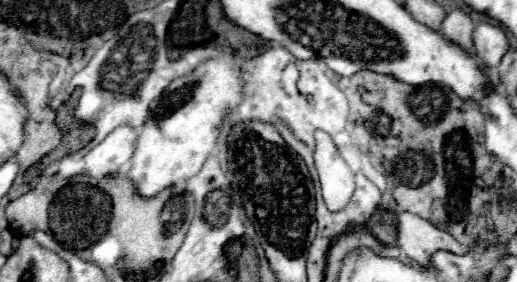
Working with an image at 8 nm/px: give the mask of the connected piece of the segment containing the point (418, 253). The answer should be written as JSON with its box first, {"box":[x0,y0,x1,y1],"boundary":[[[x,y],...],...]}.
{"box":[396,212,468,266],"boundary":[[[398,212],[396,216],[396,244],[410,260],[422,266],[428,266],[428,260],[436,250],[450,250],[454,254],[464,254],[468,250],[462,248],[448,232],[434,228],[434,224],[412,212]]]}

